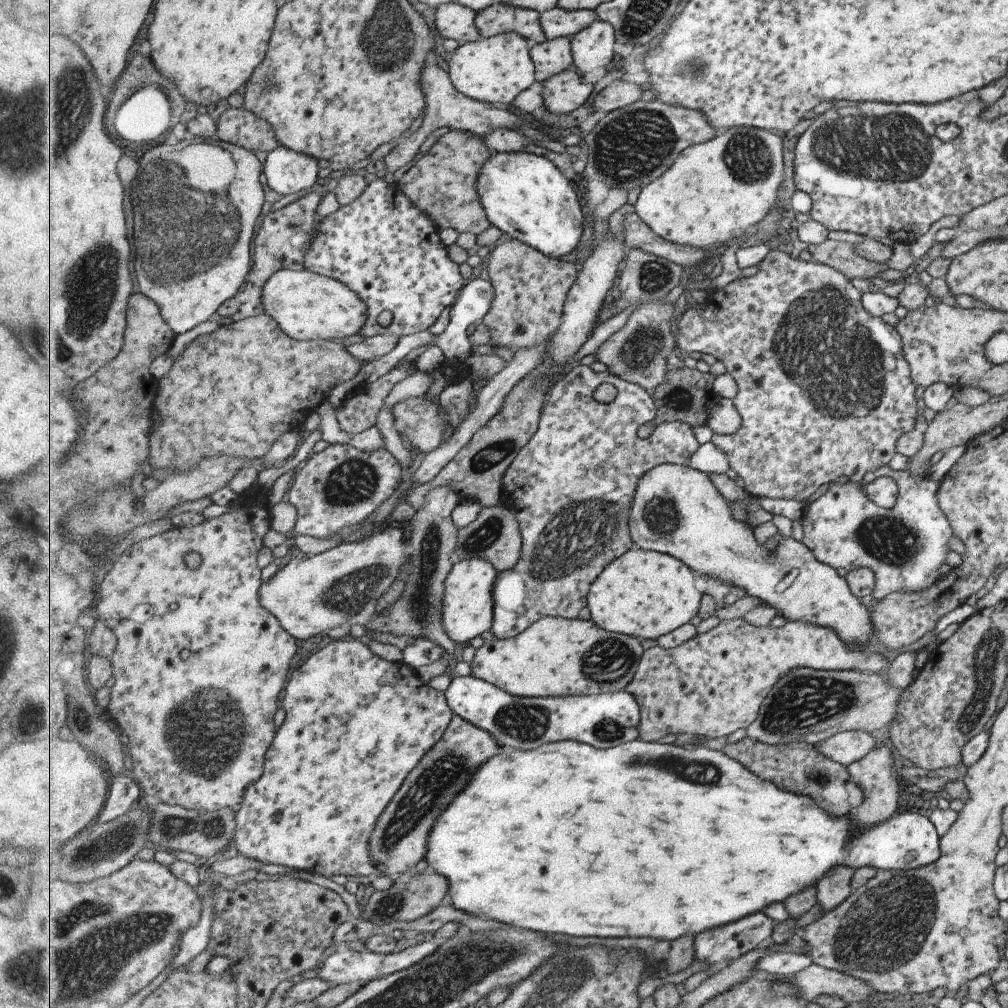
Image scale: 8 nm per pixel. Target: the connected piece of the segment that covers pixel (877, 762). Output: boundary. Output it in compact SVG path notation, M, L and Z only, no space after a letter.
M878 737L876 745L863 758L859 758L859 760L846 765L846 769L851 774L851 780L867 796L867 800L863 800L863 804L859 804L859 808L855 808L855 812L848 812L846 815L855 824L855 828L875 826L875 824L891 818L891 815L895 813L895 808L897 808L899 803L897 765L893 764L890 750L891 748L885 743L885 739Z

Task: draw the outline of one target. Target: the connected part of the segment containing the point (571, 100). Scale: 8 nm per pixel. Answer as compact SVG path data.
M568 70L553 76L543 83L545 108L556 115L577 110L591 98L593 84L583 82L577 72Z

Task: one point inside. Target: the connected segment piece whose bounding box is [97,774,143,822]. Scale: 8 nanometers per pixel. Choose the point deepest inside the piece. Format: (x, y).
(125, 792)

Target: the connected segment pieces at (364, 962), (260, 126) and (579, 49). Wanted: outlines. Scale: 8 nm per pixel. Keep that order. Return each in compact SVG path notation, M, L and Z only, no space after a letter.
M428 938L421 939L421 941L414 946L393 954L379 954L371 952L364 948L360 952L355 950L345 950L345 952L333 952L330 957L327 957L327 962L323 964L323 968L317 972L319 980L327 980L332 987L341 986L342 984L367 984L372 980L386 977L396 972L414 967L415 964L425 960L427 956L431 956L437 948L439 948L440 941L430 940Z
M230 107L217 122L217 140L231 142L255 152L273 152L280 147L275 128L257 114L241 107Z
M595 20L589 28L573 35L574 64L581 73L591 72L597 68L605 68L615 58L616 28L607 21Z

